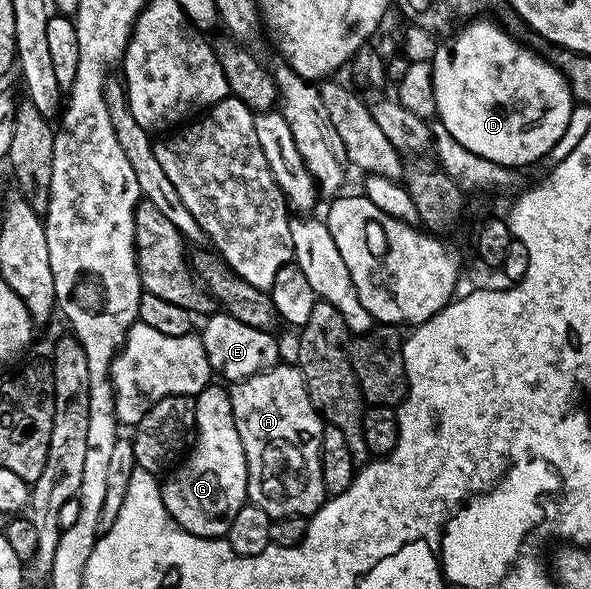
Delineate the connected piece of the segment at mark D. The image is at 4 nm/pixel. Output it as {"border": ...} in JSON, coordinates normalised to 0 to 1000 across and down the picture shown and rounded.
{"border":[[[809,29],[782,44],[772,54],[773,68],[766,73],[766,87],[753,76],[741,78],[739,88],[731,97],[733,109],[733,149],[736,151],[736,178],[739,180],[738,200],[746,202],[746,209],[753,214],[751,228],[761,236],[777,239],[777,246],[783,246],[783,253],[797,253],[797,260],[810,260],[810,267],[824,267],[824,273],[831,273],[848,287],[876,287],[875,284],[888,284],[893,277],[914,278],[920,263],[939,246],[946,233],[953,229],[953,222],[959,217],[959,209],[966,200],[968,185],[973,177],[970,154],[963,149],[963,141],[956,134],[954,124],[931,107],[920,92],[907,93],[895,80],[887,80],[875,66],[866,66],[863,54],[856,51],[846,37],[826,39],[821,29]]]}

